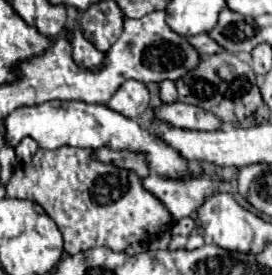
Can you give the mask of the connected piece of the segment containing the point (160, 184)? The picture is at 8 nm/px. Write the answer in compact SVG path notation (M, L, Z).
M147 175L141 179L143 187L153 193L169 211L171 219L183 219L195 213L195 207L203 203L207 195L219 191L219 181L207 175L195 175L191 179L155 179L155 175Z

